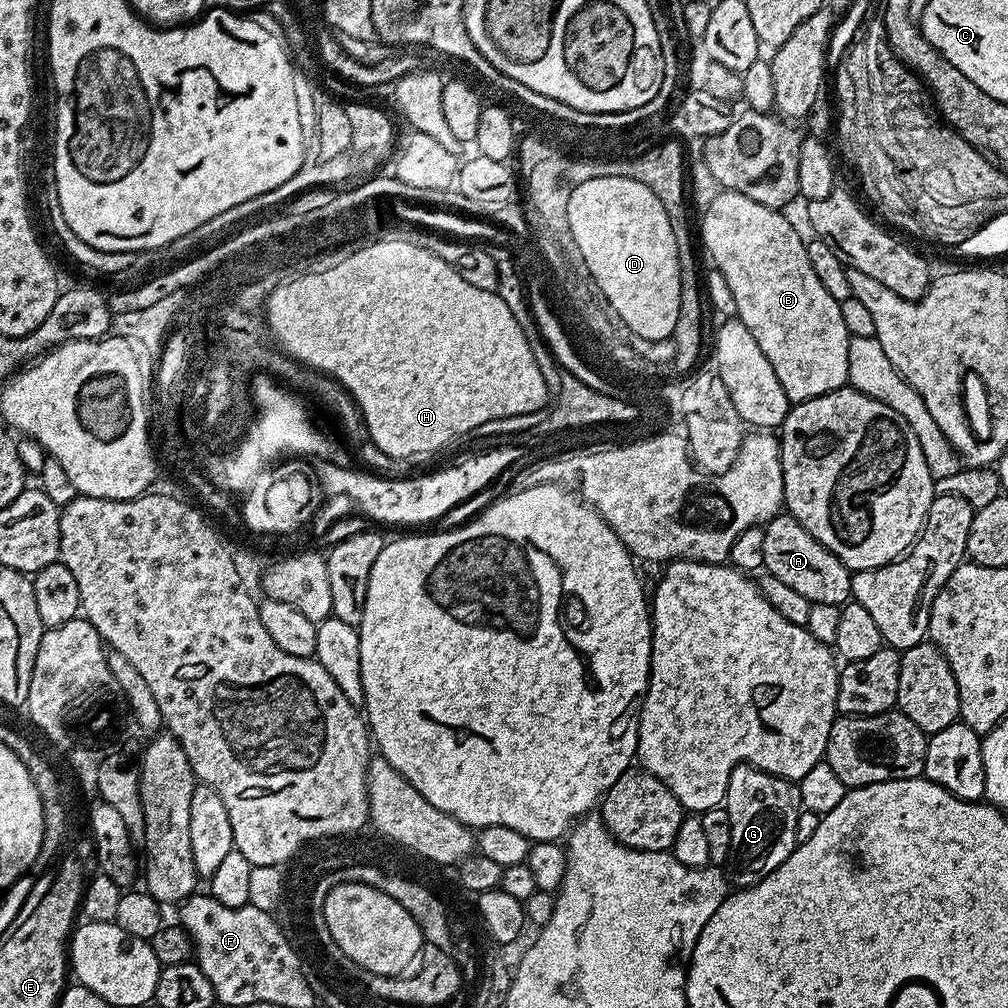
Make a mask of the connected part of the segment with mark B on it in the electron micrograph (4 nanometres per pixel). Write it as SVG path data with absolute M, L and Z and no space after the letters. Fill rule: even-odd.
M720 190L714 200L710 202L708 208L703 209L702 216L704 217L700 220L698 236L699 239L700 236L704 239L704 248L708 251L709 258L712 259L711 263L724 275L726 286L730 286L730 294L734 294L736 316L746 326L746 330L750 330L750 334L754 334L754 342L758 342L758 346L762 346L762 354L766 354L766 358L770 358L770 366L774 366L774 374L778 374L778 382L782 382L782 390L786 390L788 401L799 402L810 398L818 398L822 394L836 392L839 388L843 388L848 384L848 341L850 337L846 325L842 323L840 301L830 298L829 292L822 287L822 282L818 282L818 278L814 275L814 270L810 266L805 237L802 238L796 233L795 226L783 216L784 214L783 211L764 206L744 194Z

